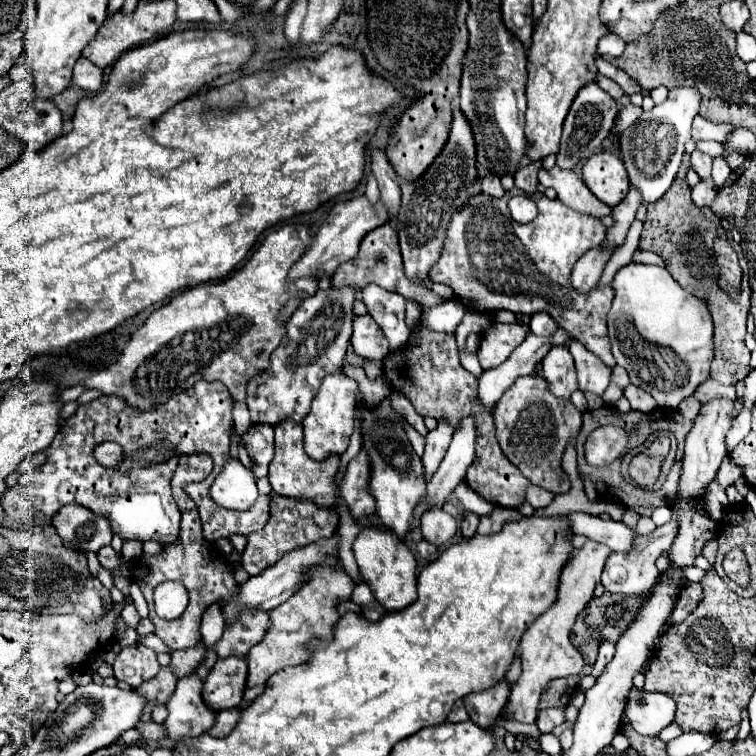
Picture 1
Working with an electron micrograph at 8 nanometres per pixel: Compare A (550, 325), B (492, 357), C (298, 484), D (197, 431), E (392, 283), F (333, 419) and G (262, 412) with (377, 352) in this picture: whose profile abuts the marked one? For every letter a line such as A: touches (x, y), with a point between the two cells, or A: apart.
A: apart
B: apart
C: apart
D: apart
E: apart
F: apart
G: touches (351, 330)

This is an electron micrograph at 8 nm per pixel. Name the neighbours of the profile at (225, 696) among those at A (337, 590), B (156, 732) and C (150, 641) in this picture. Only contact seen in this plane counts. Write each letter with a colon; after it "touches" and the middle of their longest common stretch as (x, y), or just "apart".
A: touches (246, 677)
B: apart
C: apart

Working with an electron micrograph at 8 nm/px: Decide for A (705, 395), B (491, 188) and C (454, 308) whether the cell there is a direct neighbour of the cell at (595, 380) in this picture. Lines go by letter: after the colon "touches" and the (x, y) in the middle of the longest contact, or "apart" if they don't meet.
A: apart
B: apart
C: apart

